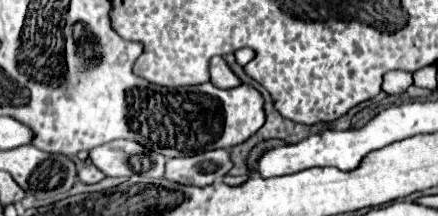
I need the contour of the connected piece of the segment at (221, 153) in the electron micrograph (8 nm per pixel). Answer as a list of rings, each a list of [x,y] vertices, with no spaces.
[[[208,150],[194,156],[180,156],[166,162],[166,180],[190,186],[206,186],[226,176],[232,168],[228,150]]]

